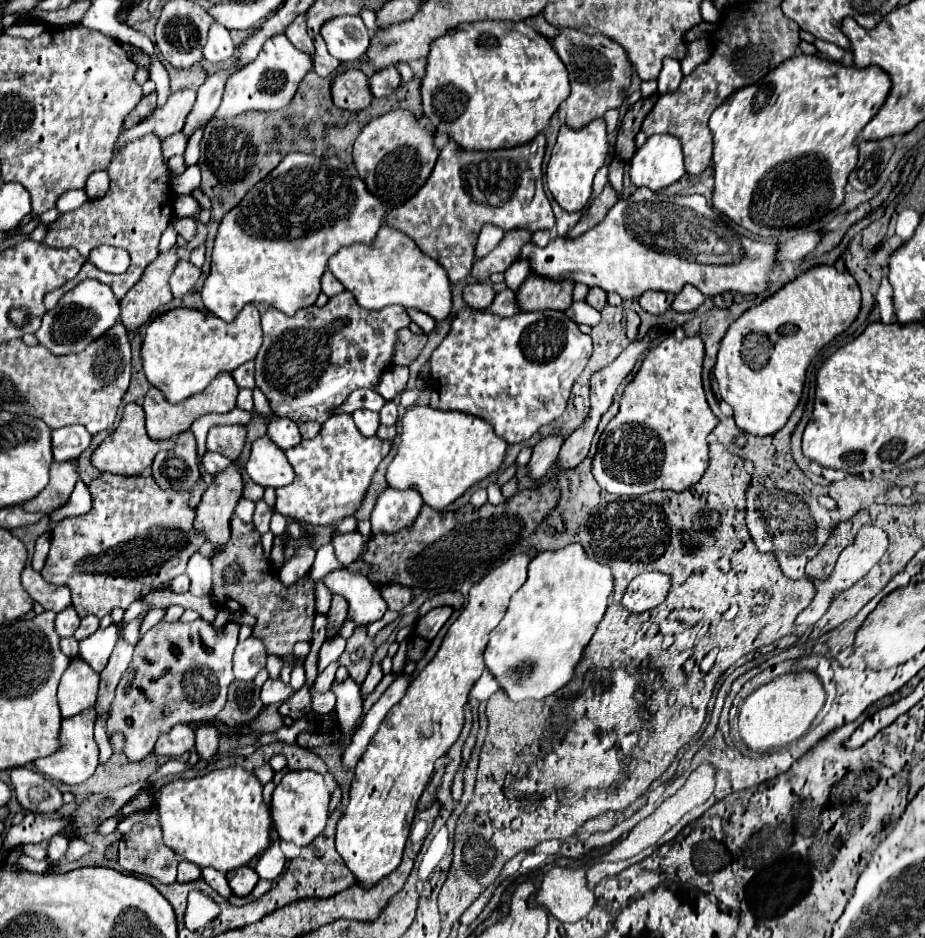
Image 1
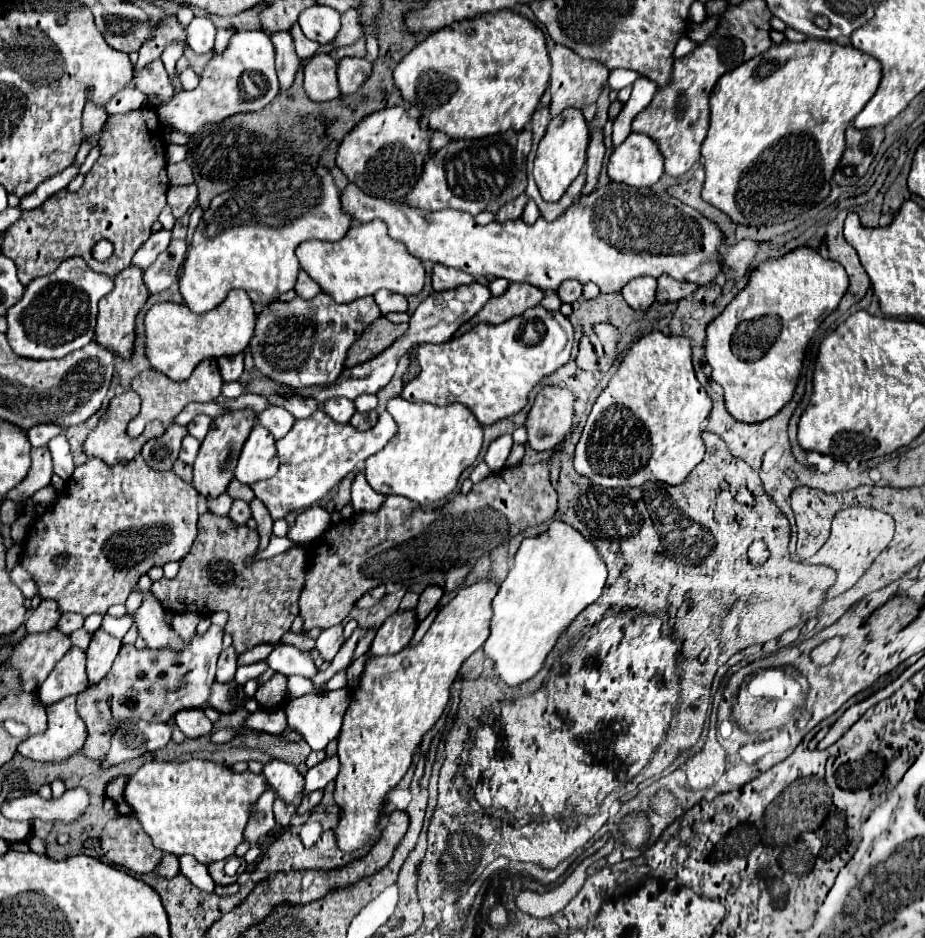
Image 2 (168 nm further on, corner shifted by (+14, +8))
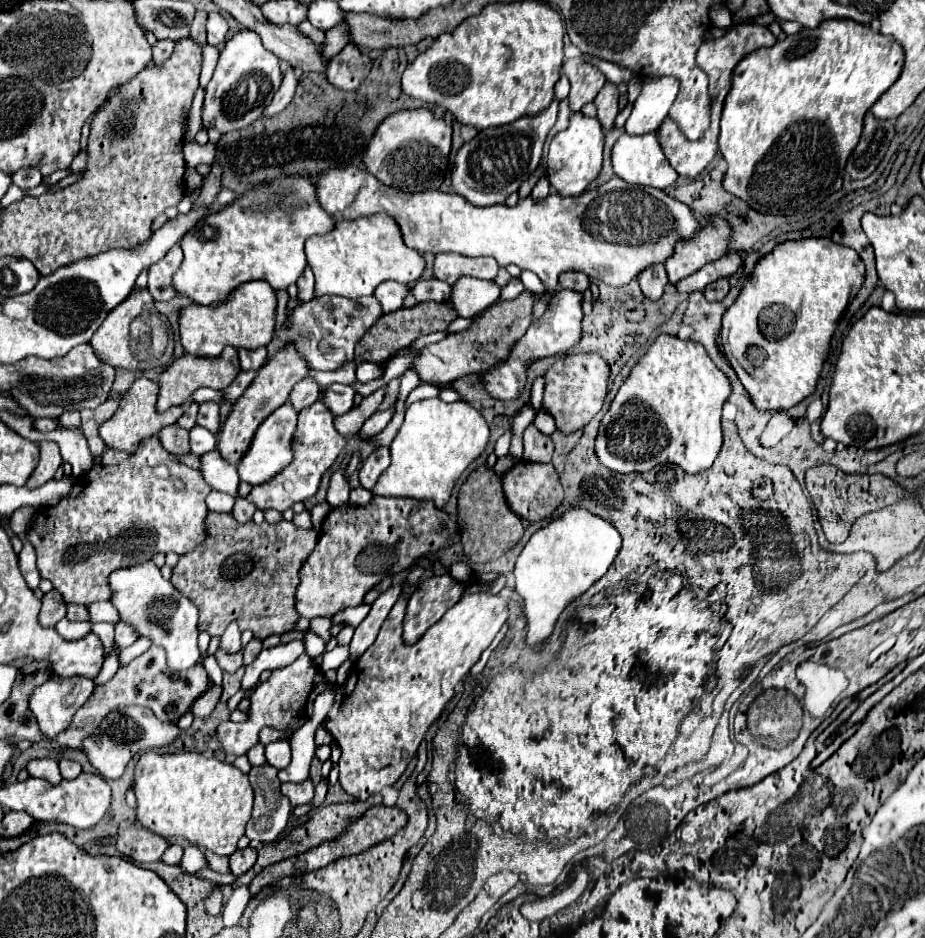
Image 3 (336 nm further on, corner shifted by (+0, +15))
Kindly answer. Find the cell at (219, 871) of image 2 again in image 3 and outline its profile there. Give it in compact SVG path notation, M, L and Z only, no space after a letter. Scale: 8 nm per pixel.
M246 847L246 849L242 849L242 851L234 851L234 853L230 855L230 869L232 869L232 873L234 873L236 877L242 875L244 871L252 869L254 863L256 863L256 851L254 851L252 847Z

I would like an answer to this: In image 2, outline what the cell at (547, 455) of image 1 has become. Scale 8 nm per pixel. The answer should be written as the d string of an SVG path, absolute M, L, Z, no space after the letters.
M546 386L534 400L526 420L528 446L532 450L548 450L562 442L574 426L574 396L566 388Z

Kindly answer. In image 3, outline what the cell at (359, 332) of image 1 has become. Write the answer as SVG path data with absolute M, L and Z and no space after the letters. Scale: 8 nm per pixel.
M374 295L370 297L358 297L356 301L348 301L346 297L318 297L318 299L312 299L308 303L300 303L294 311L292 311L292 317L288 321L288 341L294 341L298 345L298 351L300 355L308 361L308 365L312 369L318 369L318 371L334 371L338 367L342 367L346 361L352 361L354 359L354 347L356 343L360 341L360 337L370 329L370 325L382 315L382 307L380 303L376 301Z

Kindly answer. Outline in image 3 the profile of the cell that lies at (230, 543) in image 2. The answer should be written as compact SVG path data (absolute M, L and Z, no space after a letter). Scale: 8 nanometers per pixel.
M208 513L204 525L208 533L204 541L206 551L204 545L198 545L198 549L194 549L192 553L180 555L170 579L172 585L198 607L200 631L208 631L212 637L218 637L224 633L230 621L238 621L242 631L250 629L258 639L266 639L272 633L292 631L294 623L298 621L298 613L294 607L298 571L308 555L314 551L318 533L314 529L298 529L294 523L288 521L280 521L278 525L270 525L266 521L262 525L256 525L254 521L250 521L240 525L230 513Z

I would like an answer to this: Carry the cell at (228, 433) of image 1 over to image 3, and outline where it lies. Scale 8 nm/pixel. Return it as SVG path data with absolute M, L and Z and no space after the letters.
M206 401L206 403L200 403L198 407L200 409L198 409L196 423L200 427L206 427L210 433L216 433L218 431L218 423L220 423L220 419L218 419L218 403Z

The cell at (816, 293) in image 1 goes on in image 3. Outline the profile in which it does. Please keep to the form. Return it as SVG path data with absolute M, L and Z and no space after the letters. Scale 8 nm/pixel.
M808 237L800 241L778 243L768 255L760 257L754 271L746 277L738 299L722 317L720 339L724 355L732 363L738 379L746 387L758 409L784 411L798 405L816 389L824 359L830 351L830 339L838 319L864 281L864 263L860 255L828 237Z

